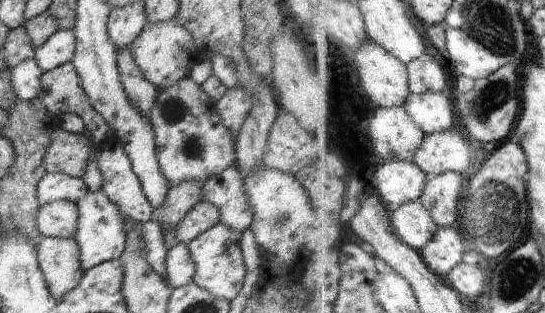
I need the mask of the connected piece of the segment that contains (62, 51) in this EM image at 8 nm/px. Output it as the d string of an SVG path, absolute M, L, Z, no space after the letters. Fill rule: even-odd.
M57 30L47 41L35 50L34 60L43 72L73 61L75 55L75 35L72 30Z

